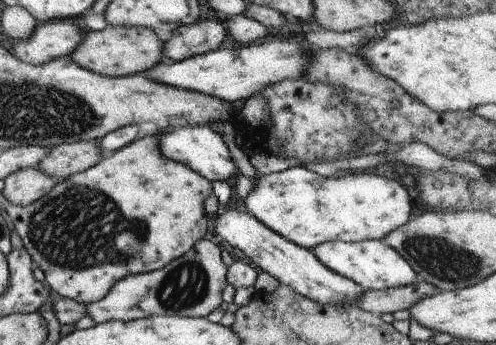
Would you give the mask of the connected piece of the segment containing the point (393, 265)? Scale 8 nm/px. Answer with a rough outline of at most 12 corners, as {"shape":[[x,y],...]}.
{"shape":[[381,240],[328,241],[312,252],[366,290],[418,279]]}

